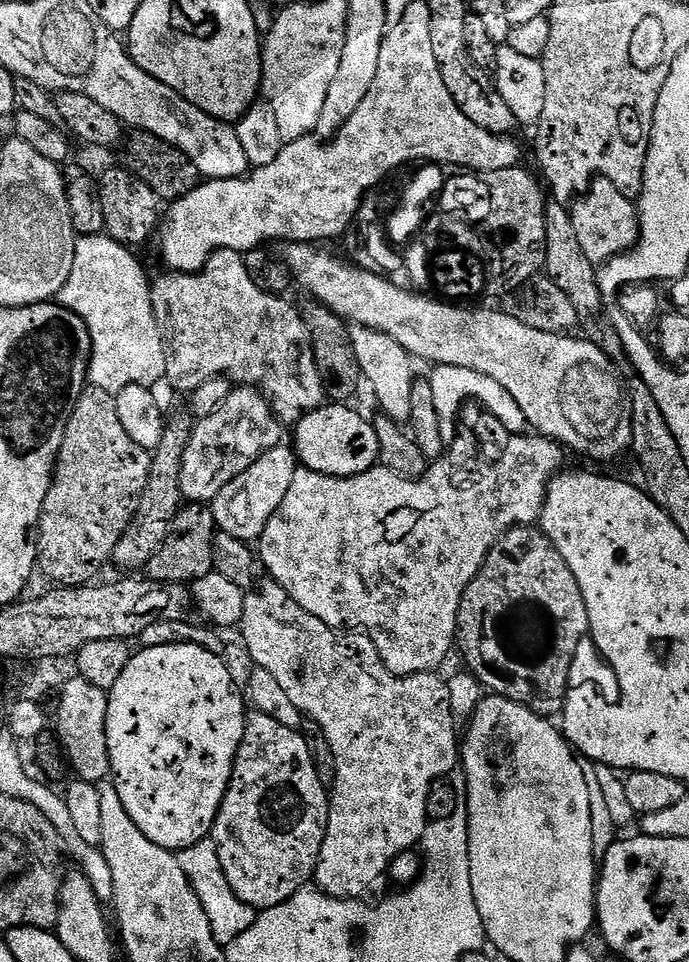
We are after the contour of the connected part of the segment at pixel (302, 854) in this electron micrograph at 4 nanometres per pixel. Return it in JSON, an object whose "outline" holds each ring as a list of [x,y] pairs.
{"outline":[[[255,714],[245,719],[244,737],[236,752],[232,777],[228,779],[224,801],[216,813],[216,823],[212,826],[210,836],[216,845],[216,857],[220,859],[232,893],[253,910],[278,906],[309,883],[324,841],[322,786],[305,741],[295,728],[274,722],[274,718]]]}

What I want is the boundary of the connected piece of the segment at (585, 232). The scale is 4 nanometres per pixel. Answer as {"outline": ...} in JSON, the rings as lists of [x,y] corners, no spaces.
{"outline":[[[601,176],[595,177],[587,185],[584,195],[571,205],[570,211],[572,213],[569,214],[568,220],[572,223],[571,235],[580,244],[586,259],[594,266],[600,266],[613,256],[635,248],[640,237],[640,224],[637,215],[634,215],[634,204],[622,194],[618,194],[614,182]]]}

